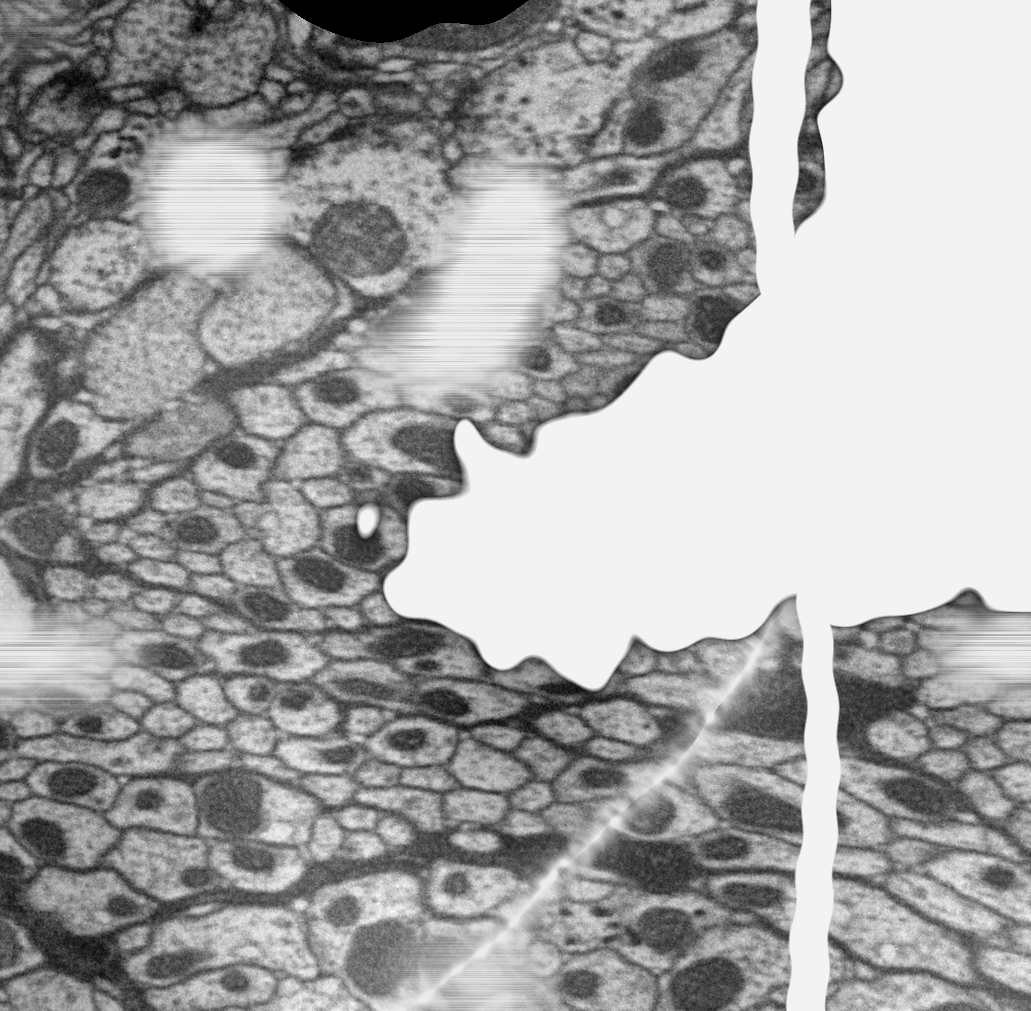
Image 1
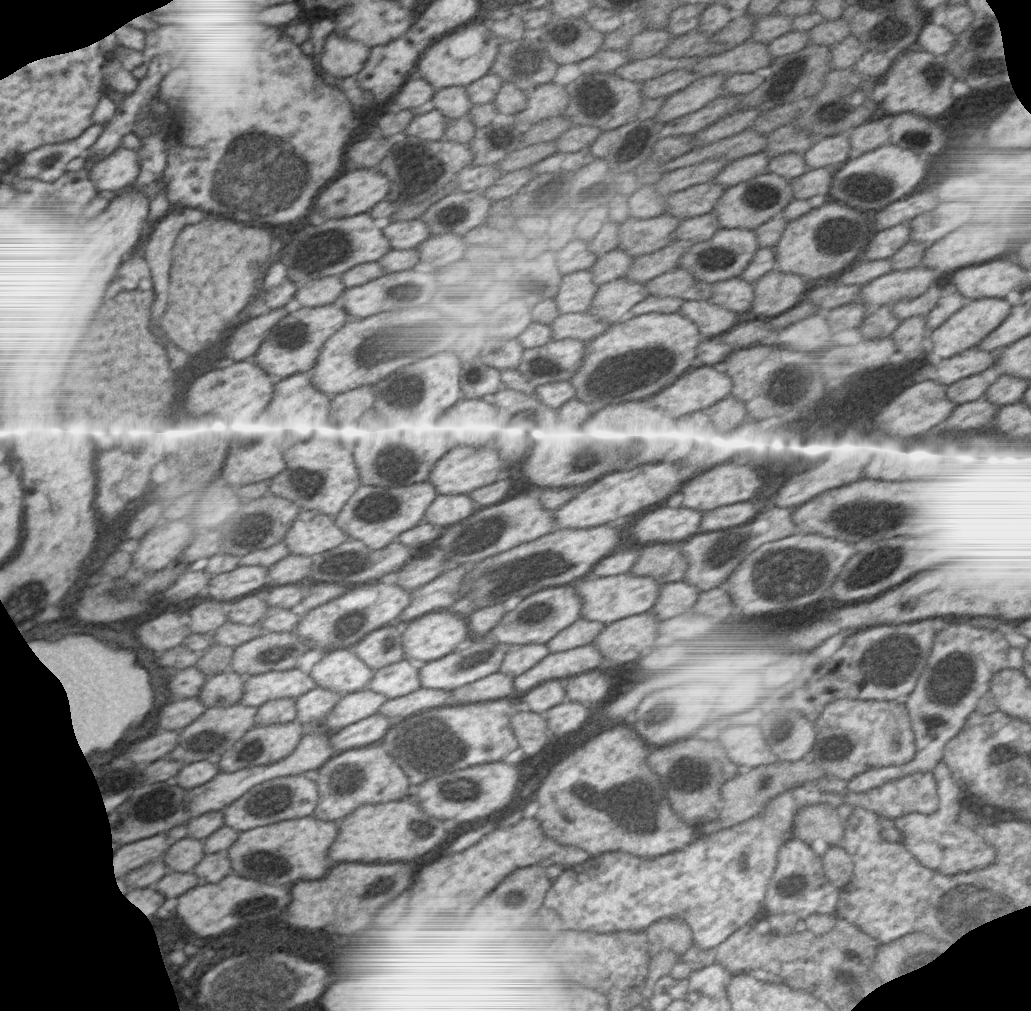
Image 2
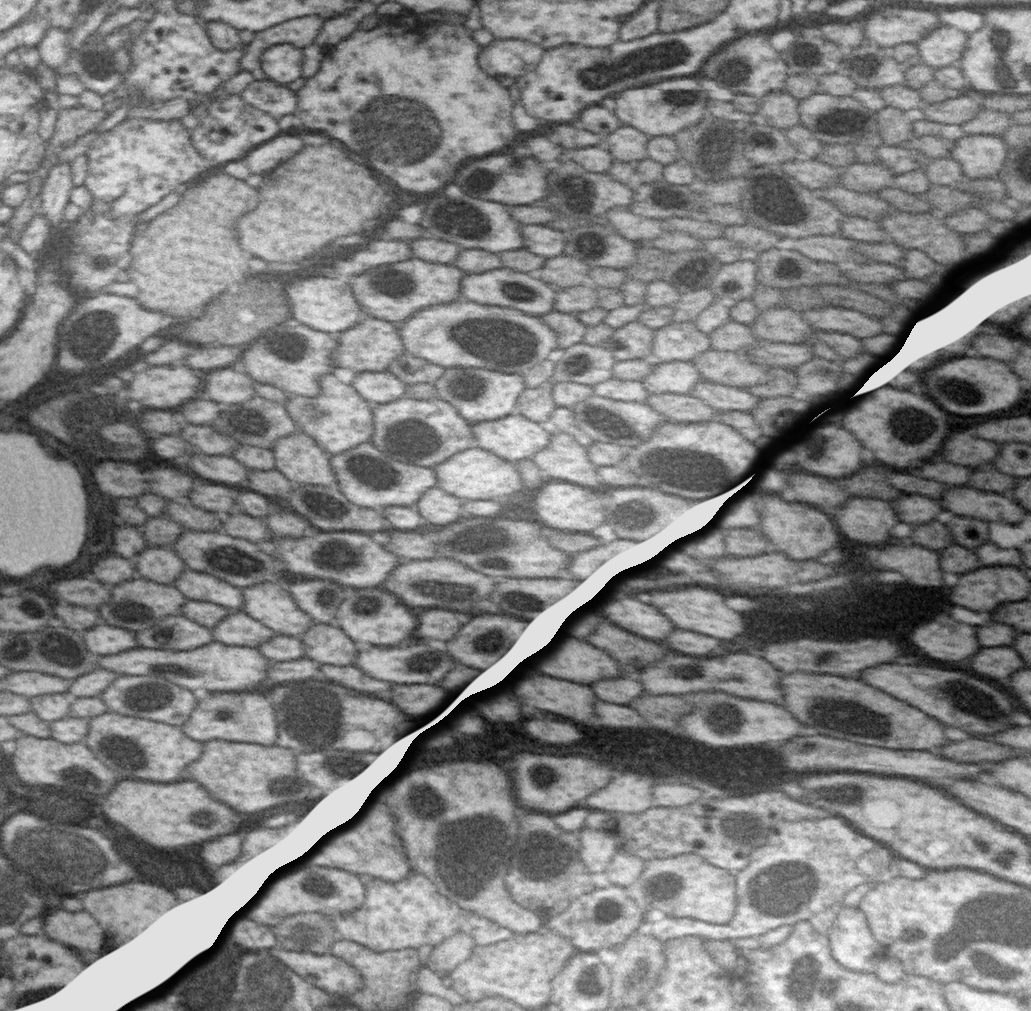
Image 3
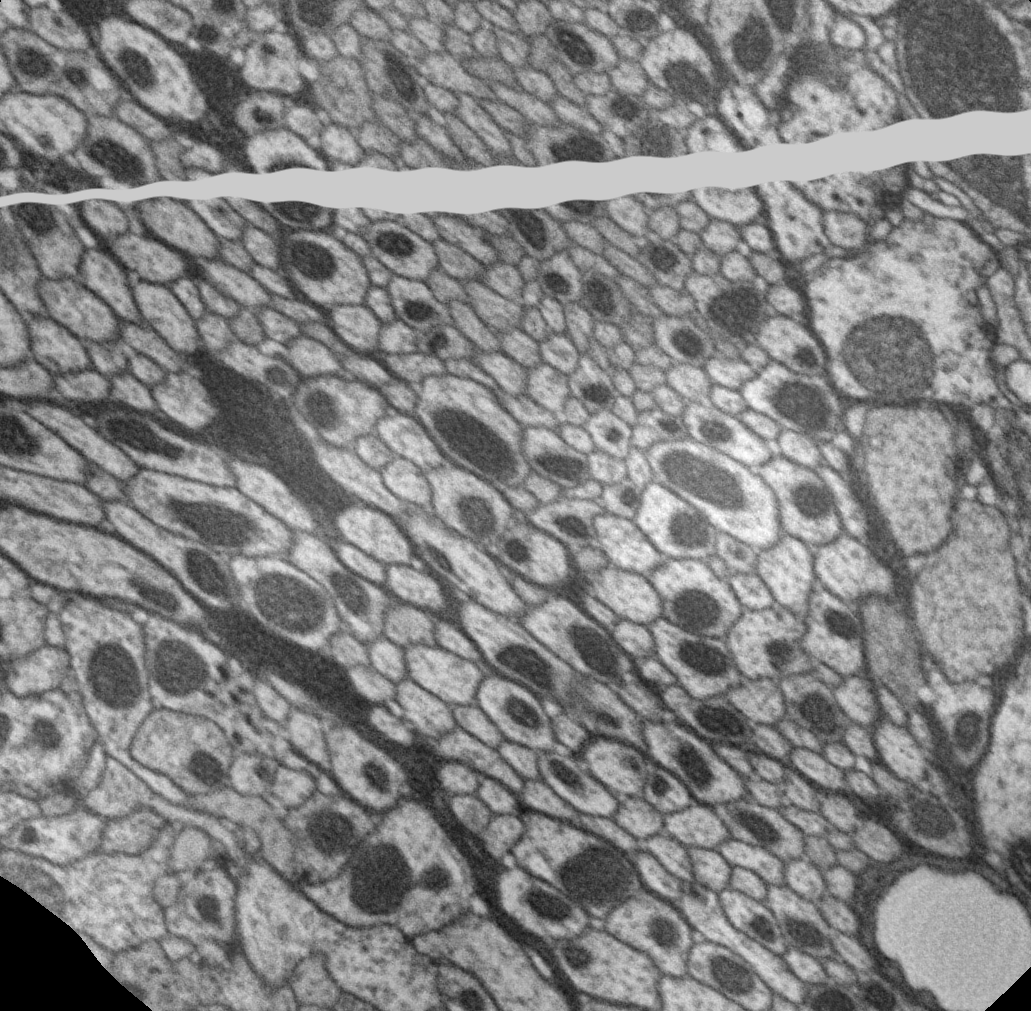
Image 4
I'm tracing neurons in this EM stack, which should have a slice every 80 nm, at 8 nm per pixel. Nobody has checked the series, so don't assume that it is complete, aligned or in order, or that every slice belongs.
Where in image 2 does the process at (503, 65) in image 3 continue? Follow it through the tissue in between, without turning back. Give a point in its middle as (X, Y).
(342, 57)

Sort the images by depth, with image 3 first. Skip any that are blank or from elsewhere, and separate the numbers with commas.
3, 1, 4, 2

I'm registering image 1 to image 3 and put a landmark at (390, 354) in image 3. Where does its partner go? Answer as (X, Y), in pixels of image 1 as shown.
(347, 462)

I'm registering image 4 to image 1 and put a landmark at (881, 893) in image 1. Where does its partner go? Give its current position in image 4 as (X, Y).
(79, 522)

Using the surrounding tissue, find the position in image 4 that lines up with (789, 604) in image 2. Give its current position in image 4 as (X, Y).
(289, 639)

